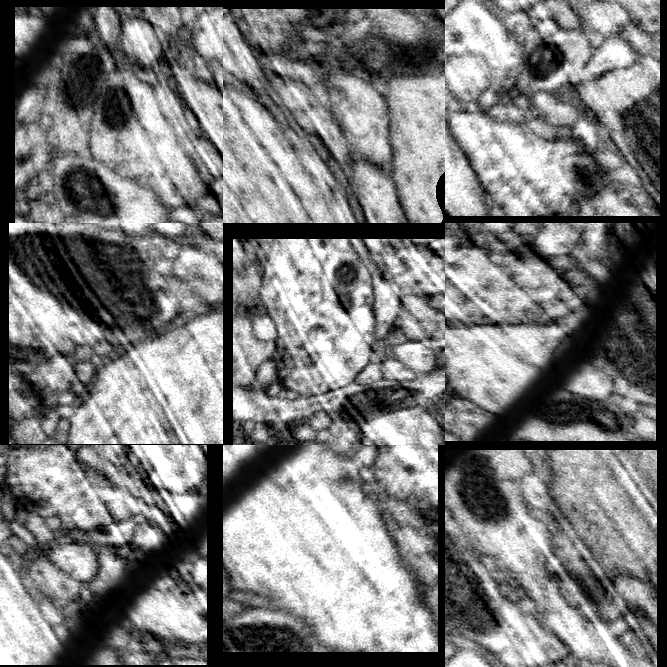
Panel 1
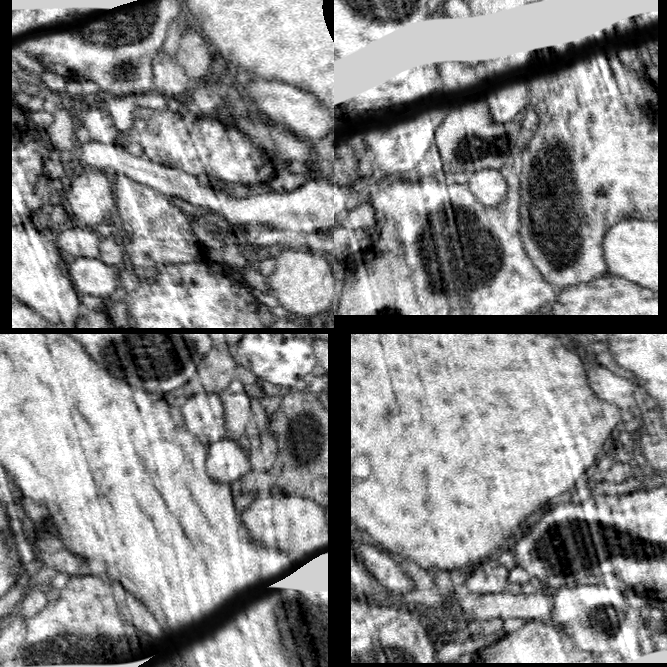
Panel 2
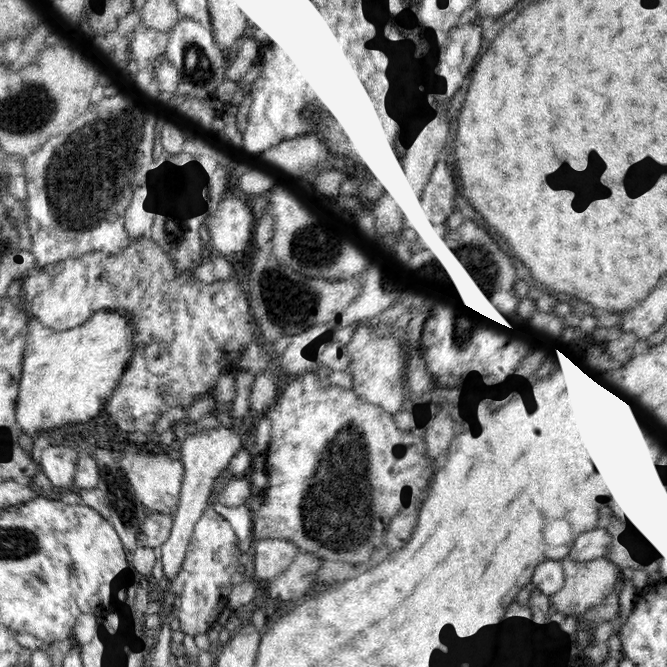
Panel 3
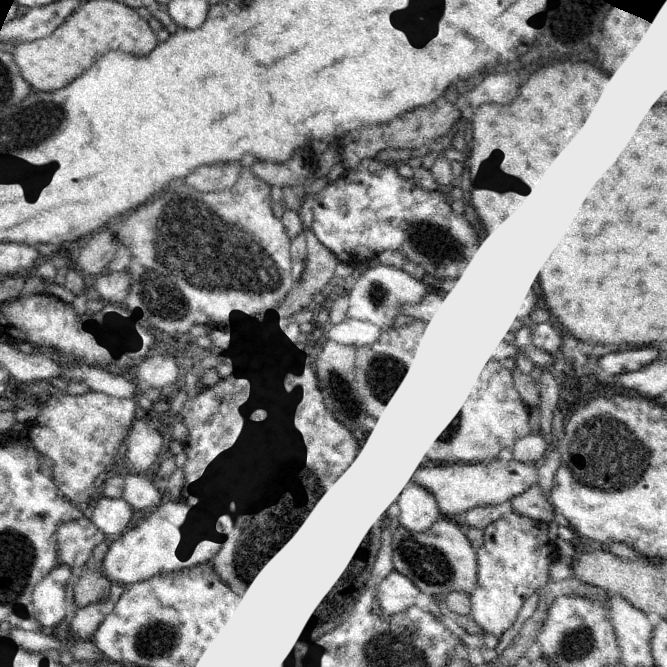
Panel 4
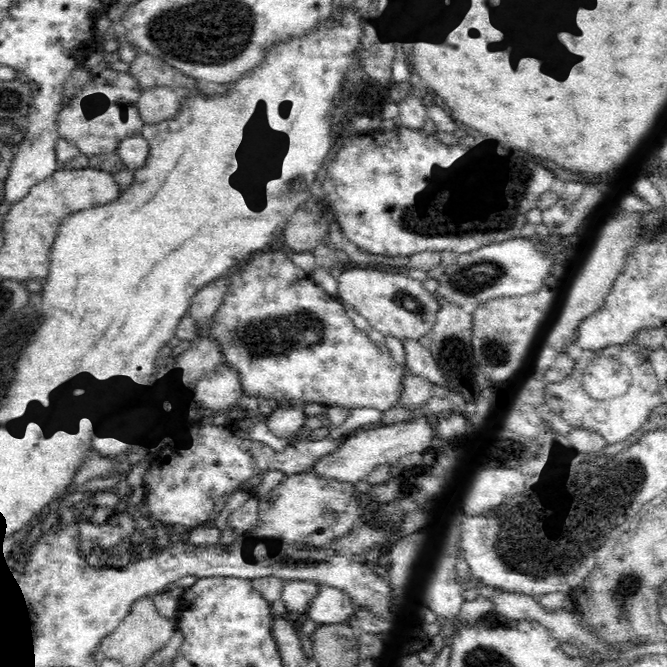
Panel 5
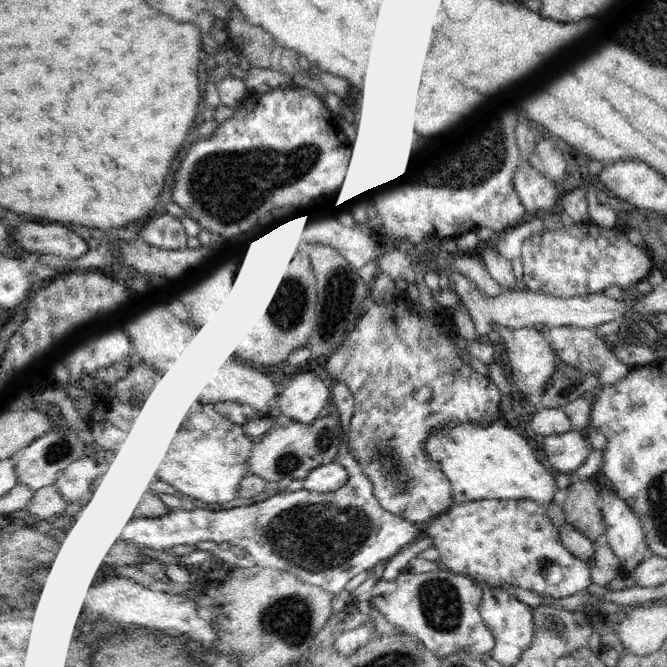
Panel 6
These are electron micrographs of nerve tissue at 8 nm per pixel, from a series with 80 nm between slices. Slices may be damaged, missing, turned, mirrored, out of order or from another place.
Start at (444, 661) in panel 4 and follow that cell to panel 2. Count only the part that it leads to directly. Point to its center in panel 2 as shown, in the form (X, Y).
(460, 259)

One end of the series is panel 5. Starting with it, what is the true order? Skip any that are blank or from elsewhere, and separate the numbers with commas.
5, 1, 3, 6, 2, 4

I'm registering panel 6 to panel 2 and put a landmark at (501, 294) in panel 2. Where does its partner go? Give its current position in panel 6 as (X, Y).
(375, 544)

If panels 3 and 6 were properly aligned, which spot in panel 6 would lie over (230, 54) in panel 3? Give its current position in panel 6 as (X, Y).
(44, 415)

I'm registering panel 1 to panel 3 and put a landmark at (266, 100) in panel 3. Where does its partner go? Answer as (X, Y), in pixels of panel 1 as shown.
(508, 136)

